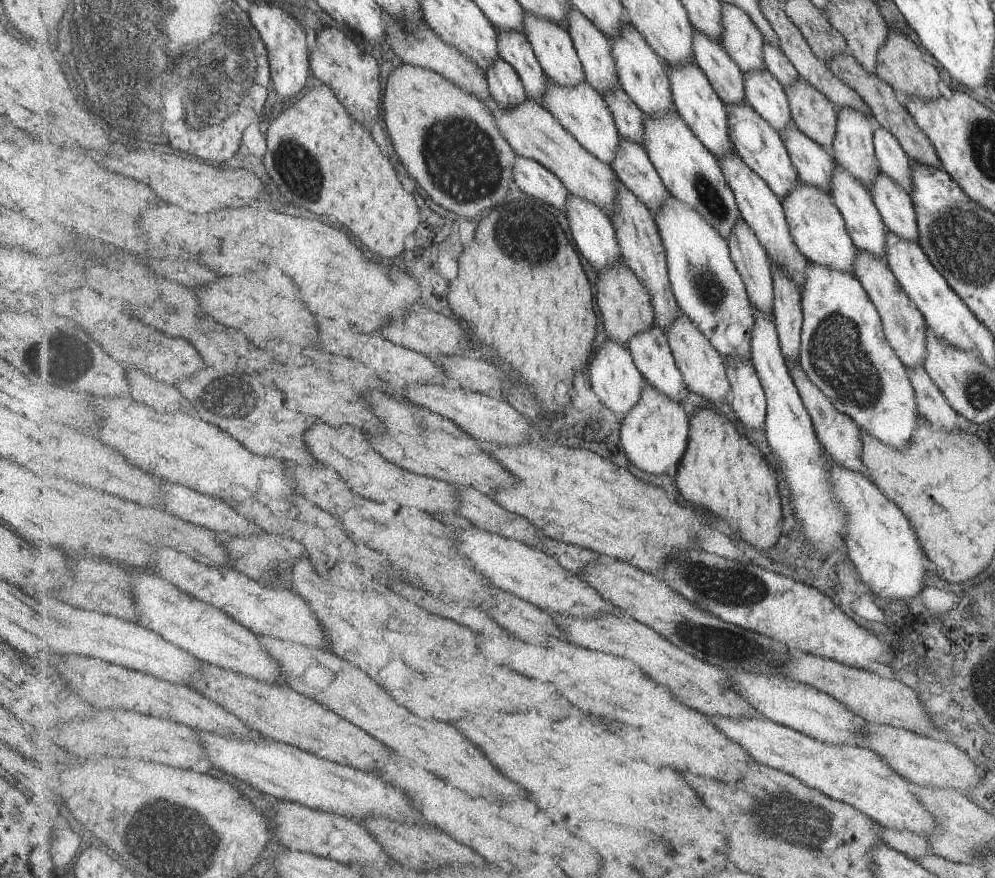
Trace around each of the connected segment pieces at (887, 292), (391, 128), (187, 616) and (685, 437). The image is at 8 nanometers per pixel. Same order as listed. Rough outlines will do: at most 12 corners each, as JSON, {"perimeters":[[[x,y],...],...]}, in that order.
{"perimeters":[[[859,249],[854,274],[907,370],[926,359],[925,318],[886,260]],[[402,63],[384,120],[443,208],[507,200],[518,154],[478,96]],[[133,574],[139,623],[203,663],[263,682],[283,664],[235,618]],[[647,384],[622,417],[628,460],[676,476],[690,443],[679,402]]]}

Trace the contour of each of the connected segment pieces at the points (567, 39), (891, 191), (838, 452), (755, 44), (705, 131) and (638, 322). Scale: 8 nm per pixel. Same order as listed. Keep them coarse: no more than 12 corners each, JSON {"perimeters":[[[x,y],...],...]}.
{"perimeters":[[[526,12],[524,33],[550,80],[586,72],[566,25]],[[879,172],[870,187],[886,230],[918,238],[910,195]],[[797,360],[795,386],[829,457],[868,476],[861,428]],[[723,3],[722,44],[742,71],[766,68],[763,32]],[[695,62],[667,66],[675,110],[716,157],[730,115]],[[623,261],[599,272],[606,337],[655,326],[650,289]]]}

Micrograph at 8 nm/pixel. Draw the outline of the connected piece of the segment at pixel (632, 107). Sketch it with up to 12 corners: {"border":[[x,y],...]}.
{"border":[[621,86],[602,94],[622,138],[645,142],[647,115]]}

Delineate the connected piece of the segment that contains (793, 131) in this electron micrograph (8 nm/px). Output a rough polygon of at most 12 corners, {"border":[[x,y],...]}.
{"border":[[795,123],[782,133],[798,178],[831,193],[831,149]]}

